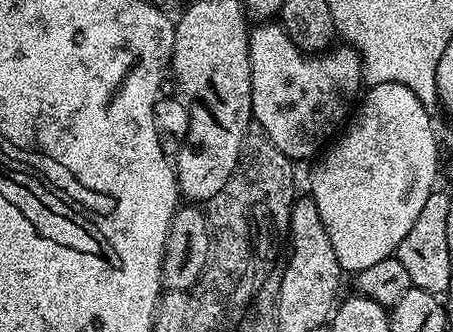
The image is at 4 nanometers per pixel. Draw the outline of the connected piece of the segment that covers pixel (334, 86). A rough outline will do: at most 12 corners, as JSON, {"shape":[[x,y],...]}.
{"shape":[[250,29],[253,122],[290,160],[346,125],[362,93],[352,46],[299,49]]}

